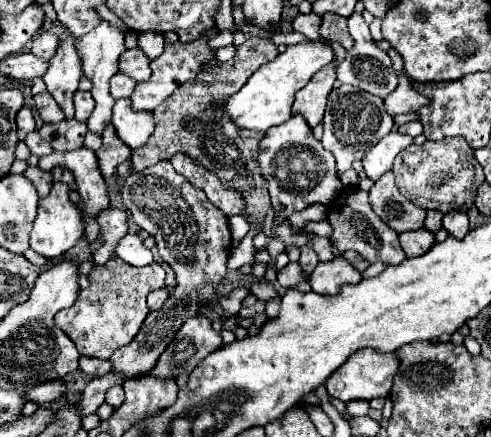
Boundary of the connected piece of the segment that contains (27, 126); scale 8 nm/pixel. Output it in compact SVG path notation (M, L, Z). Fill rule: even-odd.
M20 108L18 116L16 116L16 124L18 124L18 138L24 140L28 132L32 132L36 128L36 122L34 122L34 116L30 112L30 108Z

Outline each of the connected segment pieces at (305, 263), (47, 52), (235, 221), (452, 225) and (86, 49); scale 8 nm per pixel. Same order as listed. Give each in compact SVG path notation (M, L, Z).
M308 240L306 244L304 244L304 248L302 248L302 256L300 256L300 266L304 268L304 272L312 272L316 266L318 266L318 256L316 256L316 252L312 250L312 242Z
M42 32L38 34L34 40L32 40L32 54L44 62L48 62L54 54L56 54L56 48L58 48L58 38L52 34L52 32Z
M236 215L228 218L229 228L232 236L232 246L236 246L249 231L249 224L243 215Z
M448 212L442 218L442 226L446 228L446 232L450 236L454 236L456 240L462 240L468 234L468 216L464 212Z
M100 22L100 26L96 26L90 34L86 34L84 38L78 38L76 40L76 50L80 54L80 62L82 62L82 72L84 76L92 82L92 98L96 102L96 108L94 112L90 114L90 118L86 120L86 126L88 126L88 132L94 132L94 134L102 134L104 128L110 124L110 118L112 118L112 106L114 106L114 98L110 96L110 78L118 72L118 58L120 54L126 50L124 46L124 34L120 34L114 26L110 26L108 22Z

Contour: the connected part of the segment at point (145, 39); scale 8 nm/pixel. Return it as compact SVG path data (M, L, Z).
M144 32L144 34L138 34L138 48L150 58L158 58L164 50L164 36L158 34L158 32Z

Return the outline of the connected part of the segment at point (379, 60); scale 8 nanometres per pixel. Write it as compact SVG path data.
M354 12L354 14L348 18L348 32L350 32L352 38L354 38L354 48L348 52L346 60L336 68L338 82L342 82L342 84L352 84L352 86L358 86L358 88L362 88L362 90L366 90L366 92L370 92L370 94L376 94L376 96L380 96L380 98L386 98L386 96L398 86L398 76L394 74L390 56L376 48L372 36L370 36L368 24L364 22L362 14L356 14L356 12Z

